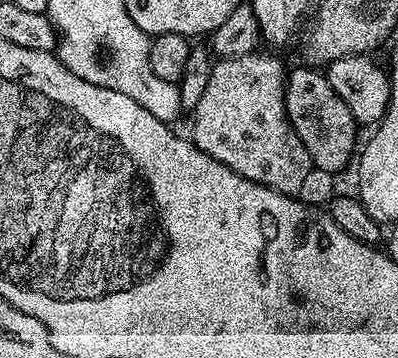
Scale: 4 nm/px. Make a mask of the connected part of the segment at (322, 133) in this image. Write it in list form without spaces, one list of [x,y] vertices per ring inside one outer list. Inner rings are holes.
[[[301,65],[295,70],[291,69],[286,75],[286,115],[294,125],[304,148],[308,148],[313,169],[334,174],[337,170],[344,169],[349,162],[351,165],[356,154],[354,141],[358,138],[360,127],[354,121],[352,112],[348,112],[348,104],[344,104],[344,100],[336,96],[332,84],[328,84],[325,73],[321,69]]]

